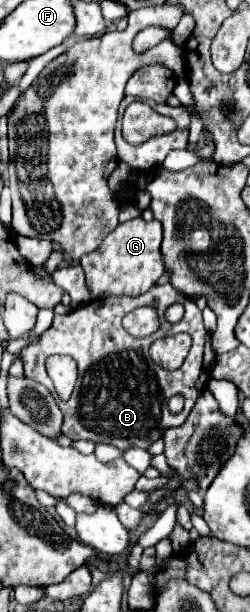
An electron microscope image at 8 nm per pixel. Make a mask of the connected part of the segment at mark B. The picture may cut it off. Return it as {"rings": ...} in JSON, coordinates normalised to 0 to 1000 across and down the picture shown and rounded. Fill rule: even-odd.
{"rings":[[[624,464],[608,474],[560,484],[448,484],[392,487],[360,497],[264,513],[216,516],[208,533],[160,549],[160,556],[88,572],[104,614],[176,627],[208,647],[232,654],[232,663],[256,676],[256,712],[288,719],[360,719],[376,725],[448,725],[480,735],[512,732],[600,732],[608,722],[648,716],[648,703],[688,696],[720,696],[776,657],[824,634],[840,621],[840,601],[856,592],[856,575],[840,572],[840,546],[808,529],[808,510],[792,500],[736,480],[720,480],[688,464]],[[568,487],[592,490],[576,497],[624,500],[640,513],[656,513],[688,497],[736,500],[736,520],[712,529],[656,529],[648,542],[752,542],[768,549],[768,572],[744,582],[736,595],[712,605],[656,605],[624,598],[600,585],[600,565],[616,549],[536,552],[488,536],[488,516],[520,510],[520,500],[568,500]],[[824,562],[832,562],[832,595],[824,595]],[[200,578],[264,578],[288,582],[312,595],[312,624],[272,657],[248,657],[224,644],[208,621],[184,611],[176,592]],[[704,644],[736,647],[736,670],[688,676],[672,667],[672,654]]]}

